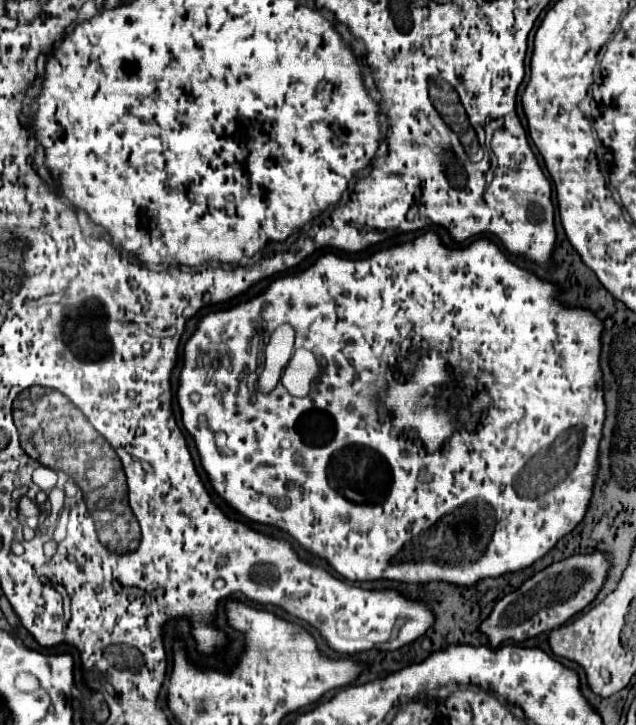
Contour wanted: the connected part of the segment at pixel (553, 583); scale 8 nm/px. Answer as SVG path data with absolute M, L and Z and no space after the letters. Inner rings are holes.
M597 552L591 556L571 556L567 560L547 566L545 570L537 572L531 580L527 580L519 590L503 596L495 604L487 620L481 622L479 632L487 636L491 648L499 648L499 644L507 640L523 642L527 638L563 626L569 618L579 614L597 596L609 570L607 560L607 554Z

